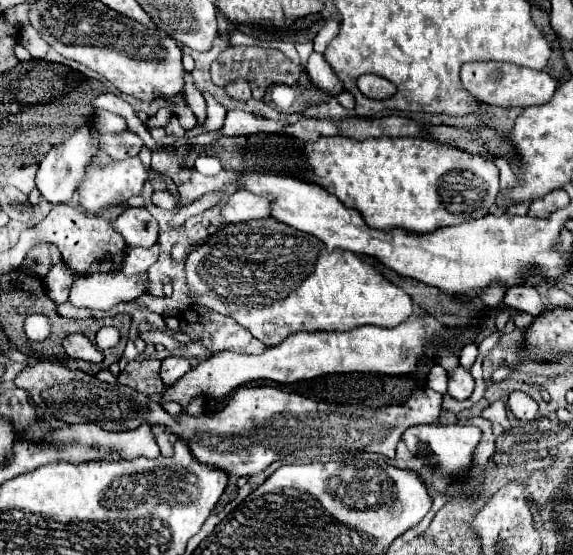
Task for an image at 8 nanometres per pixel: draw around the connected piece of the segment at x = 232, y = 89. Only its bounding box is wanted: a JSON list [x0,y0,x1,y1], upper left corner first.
[225,81,252,101]

